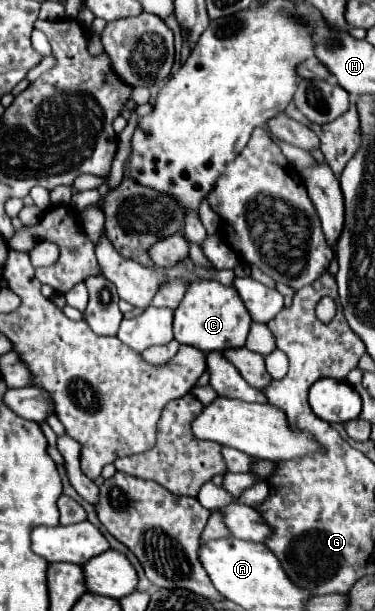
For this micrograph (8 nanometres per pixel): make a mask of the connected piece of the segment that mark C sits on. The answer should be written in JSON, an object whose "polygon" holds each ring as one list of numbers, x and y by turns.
{"polygon":[[195,281,185,293,181,305,173,311,173,335,181,345,191,345,203,353,227,351,243,347,249,335,251,317,241,297,233,287,225,287,219,281]]}

